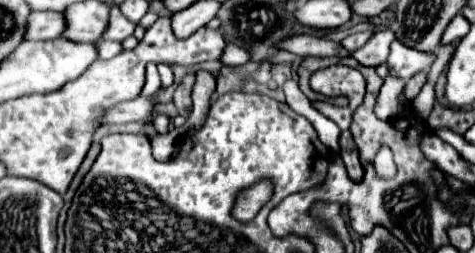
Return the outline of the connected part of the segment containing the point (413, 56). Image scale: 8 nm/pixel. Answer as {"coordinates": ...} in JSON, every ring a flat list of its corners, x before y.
{"coordinates":[[394,40,392,46,390,46,390,56,386,60,386,64,388,64,388,76,408,80,416,72,428,70,430,64,432,64,432,60,434,60,434,54,424,54,424,52,410,50,410,48,402,46,398,40]]}

